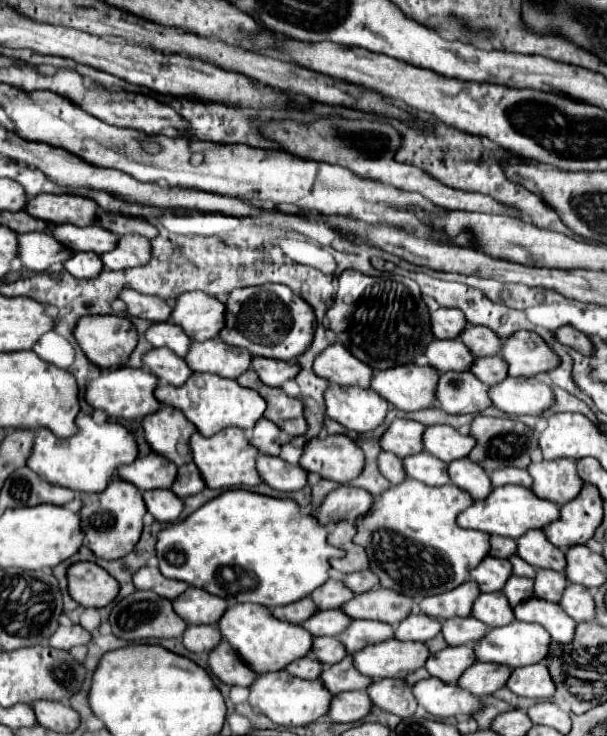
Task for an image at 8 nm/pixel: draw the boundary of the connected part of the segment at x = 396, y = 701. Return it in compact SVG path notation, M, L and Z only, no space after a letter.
M376 679L366 693L376 707L402 719L410 719L416 713L416 701L412 697L410 685L404 679Z

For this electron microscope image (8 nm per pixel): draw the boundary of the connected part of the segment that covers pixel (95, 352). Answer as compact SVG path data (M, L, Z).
M86 315L76 323L74 337L88 361L108 369L128 361L138 343L138 333L126 317Z

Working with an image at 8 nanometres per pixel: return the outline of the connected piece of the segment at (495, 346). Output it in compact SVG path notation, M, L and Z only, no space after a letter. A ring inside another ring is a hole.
M468 325L460 333L460 341L472 351L474 357L486 357L486 355L496 355L500 351L500 339L496 333L488 327L474 327Z

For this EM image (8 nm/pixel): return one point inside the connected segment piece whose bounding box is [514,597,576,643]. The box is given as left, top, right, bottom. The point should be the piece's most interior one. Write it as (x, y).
(561, 628)

